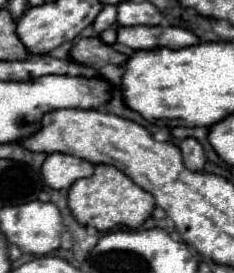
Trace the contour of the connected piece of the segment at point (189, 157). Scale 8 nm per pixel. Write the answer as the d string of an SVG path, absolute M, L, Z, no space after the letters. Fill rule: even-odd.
M186 138L180 142L180 152L184 158L184 166L192 172L202 172L204 164L206 164L206 156L202 146L194 140L194 138Z

